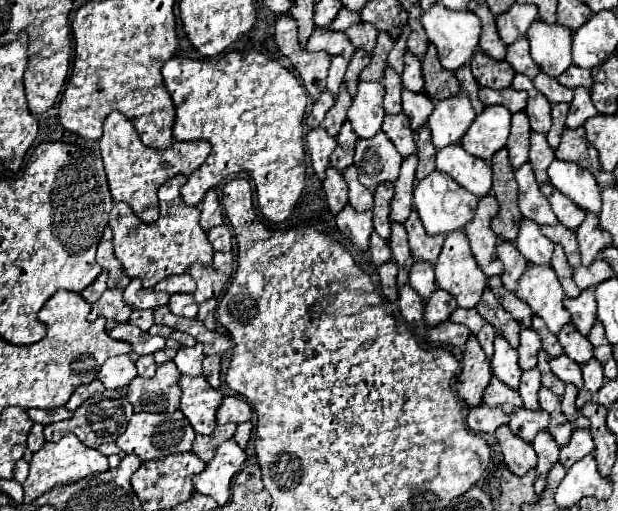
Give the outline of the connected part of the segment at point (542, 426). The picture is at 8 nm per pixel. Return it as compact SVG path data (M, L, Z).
M519 408L515 414L511 414L511 422L509 428L513 434L517 434L519 438L523 438L525 442L533 442L533 438L541 432L547 430L549 426L549 416L543 410L527 410L527 408Z

